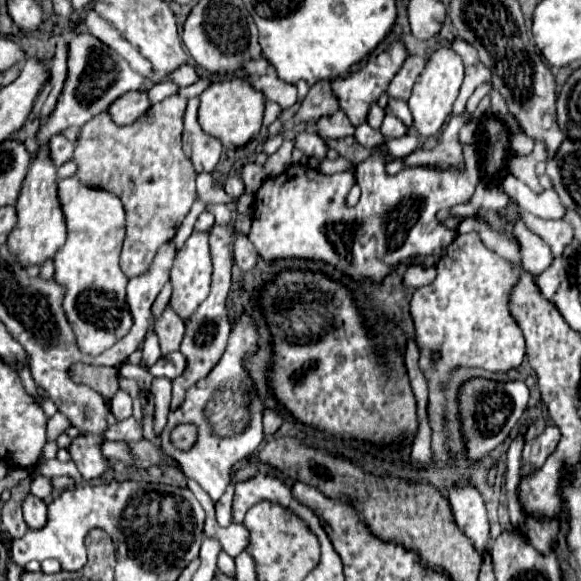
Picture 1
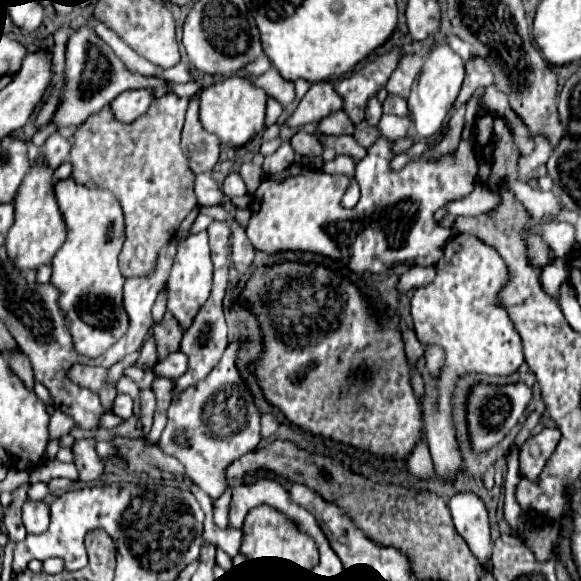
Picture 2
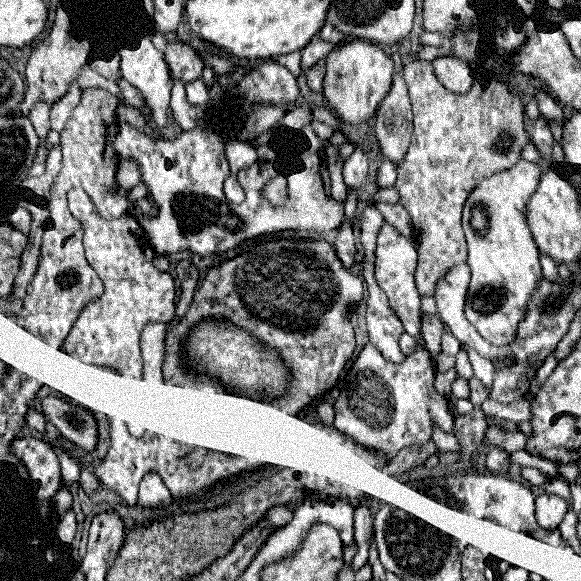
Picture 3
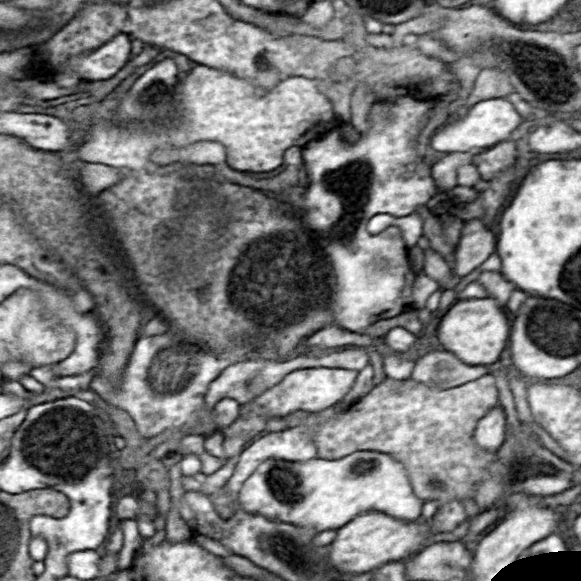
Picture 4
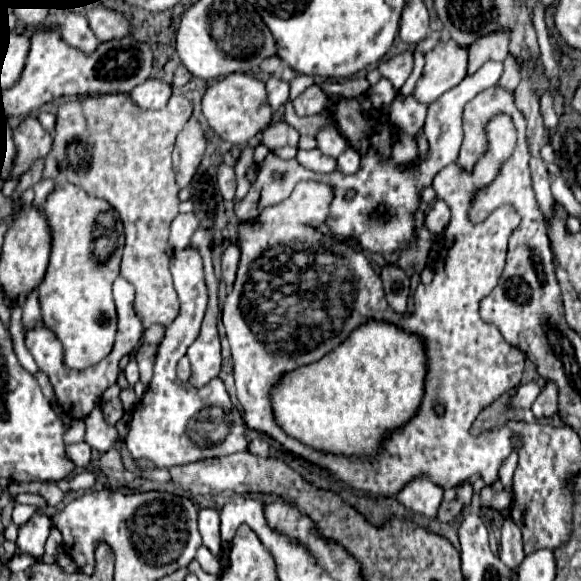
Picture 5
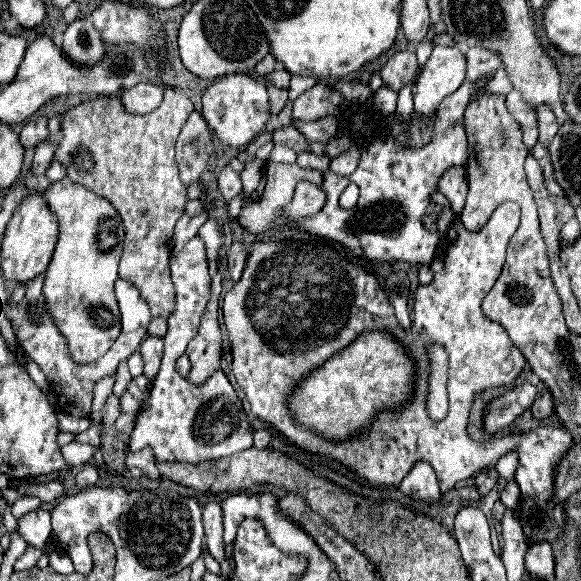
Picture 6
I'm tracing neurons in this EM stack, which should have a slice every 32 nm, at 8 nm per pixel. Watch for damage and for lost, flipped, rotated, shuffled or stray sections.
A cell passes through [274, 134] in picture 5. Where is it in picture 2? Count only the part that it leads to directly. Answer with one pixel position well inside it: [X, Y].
[305, 144]

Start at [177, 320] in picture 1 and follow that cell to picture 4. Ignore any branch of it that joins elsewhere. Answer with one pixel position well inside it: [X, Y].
[252, 422]

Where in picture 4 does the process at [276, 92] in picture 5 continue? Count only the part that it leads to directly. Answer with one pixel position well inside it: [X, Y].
[474, 290]

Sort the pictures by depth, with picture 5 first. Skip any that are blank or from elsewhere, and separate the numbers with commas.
5, 6, 3, 4, 2, 1

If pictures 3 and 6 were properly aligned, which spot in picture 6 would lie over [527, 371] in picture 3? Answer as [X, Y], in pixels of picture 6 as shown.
[59, 385]

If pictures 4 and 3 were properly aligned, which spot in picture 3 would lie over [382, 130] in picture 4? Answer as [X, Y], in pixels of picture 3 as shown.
[142, 174]

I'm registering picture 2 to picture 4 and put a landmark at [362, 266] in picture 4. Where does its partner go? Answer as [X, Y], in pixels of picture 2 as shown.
[308, 216]

